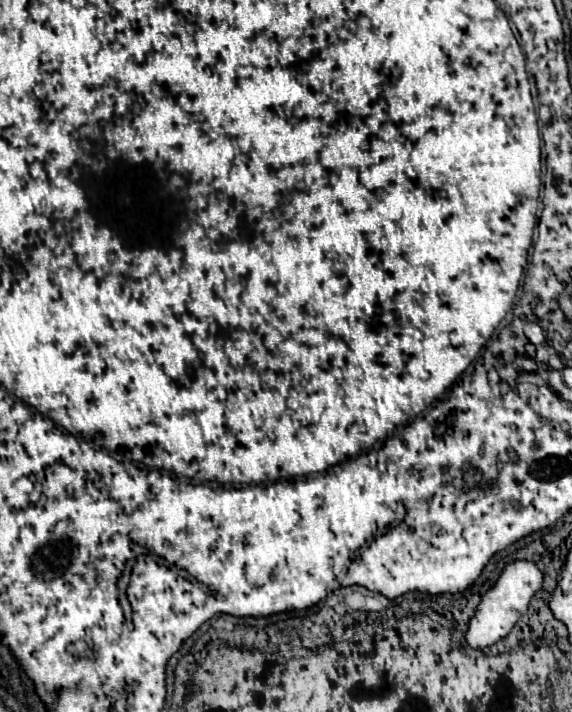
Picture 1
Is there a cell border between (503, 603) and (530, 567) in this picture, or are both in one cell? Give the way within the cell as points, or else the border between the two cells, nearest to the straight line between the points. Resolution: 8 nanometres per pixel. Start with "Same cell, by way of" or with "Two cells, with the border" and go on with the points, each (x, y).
Same cell, by way of (512, 594)

